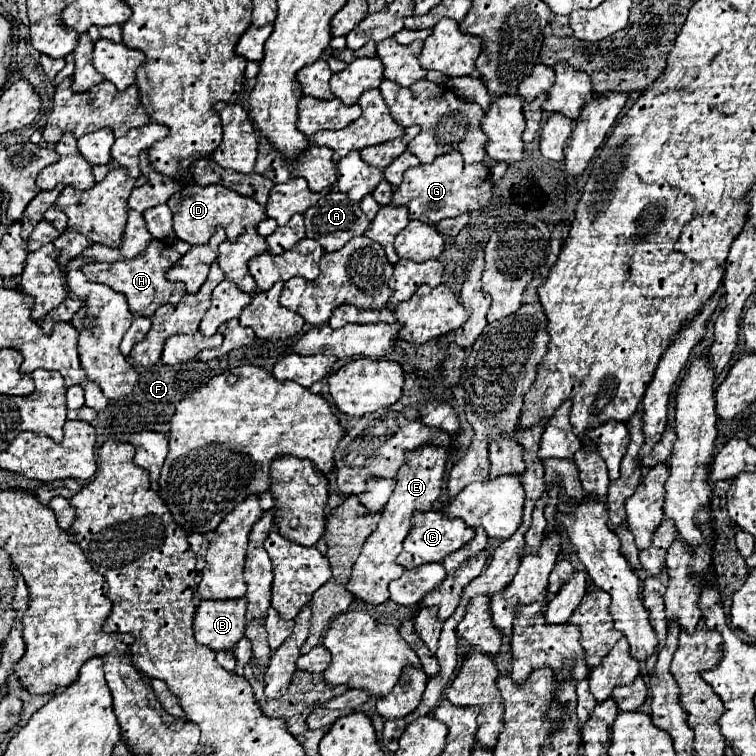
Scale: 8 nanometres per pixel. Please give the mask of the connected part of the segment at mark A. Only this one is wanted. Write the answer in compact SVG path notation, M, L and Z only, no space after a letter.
M328 192L328 194L324 194L316 202L316 206L312 206L312 208L308 208L304 212L304 220L306 220L306 238L318 240L326 252L340 250L340 246L344 246L354 236L362 236L366 232L366 228L370 226L370 220L360 210L360 204L352 202L342 192Z

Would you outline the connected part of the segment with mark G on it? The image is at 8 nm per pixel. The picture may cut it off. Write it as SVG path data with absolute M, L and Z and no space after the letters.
M450 152L438 156L430 164L420 164L416 168L408 168L404 172L402 184L392 194L394 206L406 206L412 220L422 220L436 224L444 218L460 216L462 212L472 212L474 208L482 208L490 202L492 184L490 170L482 164L466 164L458 152Z

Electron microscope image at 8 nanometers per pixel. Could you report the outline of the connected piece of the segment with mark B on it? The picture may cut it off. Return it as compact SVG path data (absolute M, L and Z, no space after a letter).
M246 598L202 600L194 616L194 636L198 644L212 650L232 650L244 636Z

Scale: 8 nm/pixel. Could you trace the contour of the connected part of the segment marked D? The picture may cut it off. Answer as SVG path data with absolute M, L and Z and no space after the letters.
M190 184L172 196L168 200L168 206L174 214L176 236L188 244L206 244L210 240L210 236L214 234L216 226L226 228L228 240L234 242L248 226L256 228L266 218L264 206L260 206L256 200L236 194L220 184L210 184L210 186Z

